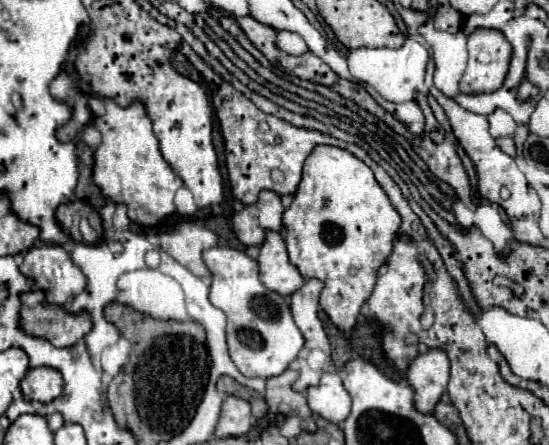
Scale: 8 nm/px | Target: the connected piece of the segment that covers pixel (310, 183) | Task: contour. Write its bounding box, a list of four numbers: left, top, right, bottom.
[284,148,400,330]

